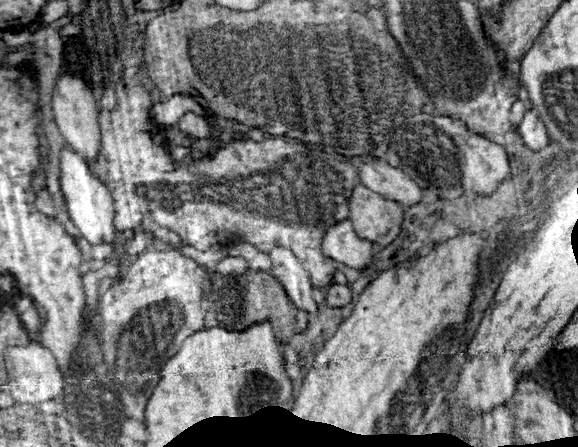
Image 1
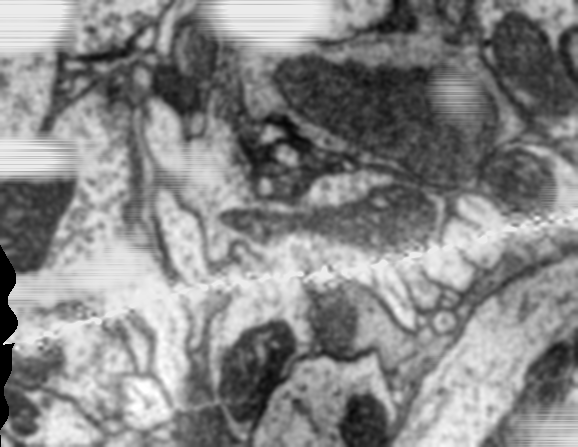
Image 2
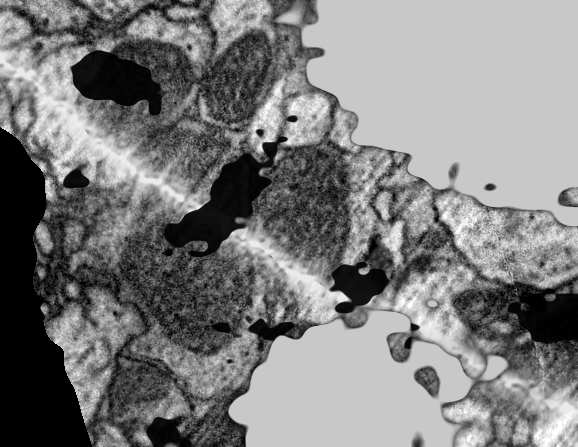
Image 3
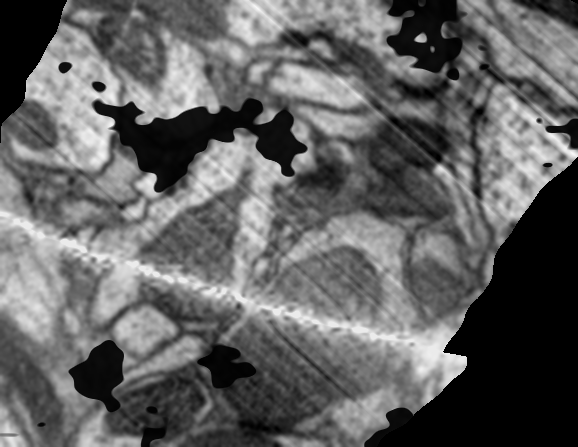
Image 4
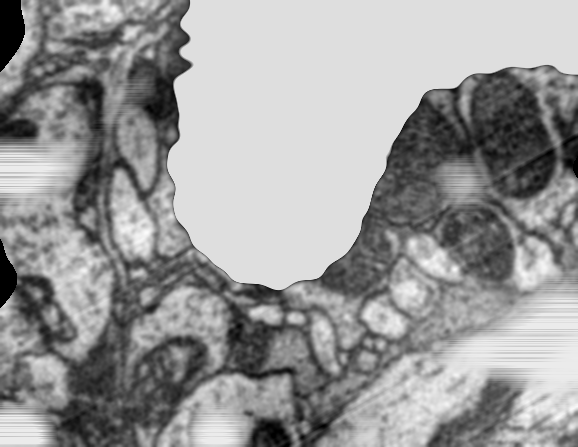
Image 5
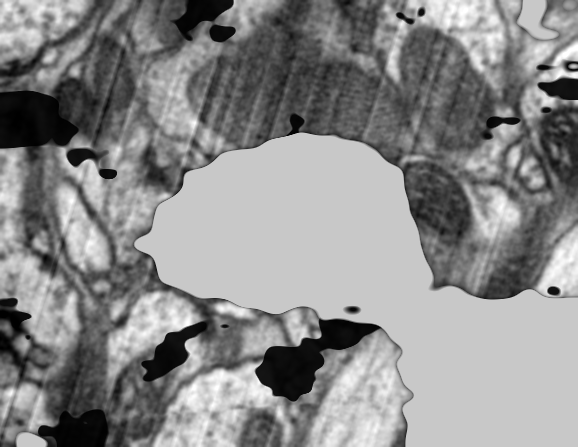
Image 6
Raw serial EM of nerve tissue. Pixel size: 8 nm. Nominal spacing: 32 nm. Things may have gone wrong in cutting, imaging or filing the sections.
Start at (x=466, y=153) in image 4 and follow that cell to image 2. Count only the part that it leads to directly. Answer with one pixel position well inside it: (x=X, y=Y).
(x=145, y=40)

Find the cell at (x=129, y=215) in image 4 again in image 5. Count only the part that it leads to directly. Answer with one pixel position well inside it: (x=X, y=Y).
(x=298, y=318)

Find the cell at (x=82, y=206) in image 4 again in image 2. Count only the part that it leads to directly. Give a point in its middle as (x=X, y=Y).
(x=391, y=289)

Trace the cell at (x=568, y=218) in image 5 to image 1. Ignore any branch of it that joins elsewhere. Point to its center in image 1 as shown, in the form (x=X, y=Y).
(x=517, y=114)

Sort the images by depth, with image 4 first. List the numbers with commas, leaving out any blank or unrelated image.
4, 3, 6, 5, 1, 2

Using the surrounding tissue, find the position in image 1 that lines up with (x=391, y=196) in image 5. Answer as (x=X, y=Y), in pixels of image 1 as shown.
(x=337, y=128)

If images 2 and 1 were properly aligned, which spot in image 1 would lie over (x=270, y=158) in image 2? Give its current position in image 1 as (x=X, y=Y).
(x=179, y=129)

